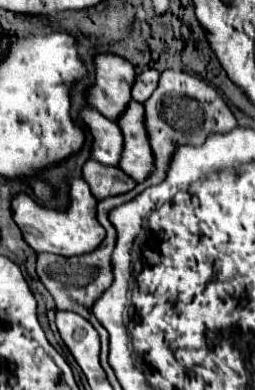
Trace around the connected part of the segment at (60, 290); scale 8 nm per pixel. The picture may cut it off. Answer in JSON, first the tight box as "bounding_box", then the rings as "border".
{"bounding_box":[36,191,132,371],"border":[[[132,191],[124,193],[124,195],[114,195],[114,197],[106,197],[102,201],[98,201],[98,221],[100,225],[106,229],[106,237],[104,241],[86,255],[76,255],[76,257],[62,257],[62,255],[54,255],[54,253],[38,253],[38,261],[36,261],[36,273],[38,279],[44,283],[44,287],[50,291],[50,295],[56,301],[56,309],[66,309],[66,311],[74,311],[80,313],[84,319],[88,319],[94,329],[100,333],[100,341],[102,341],[102,351],[100,351],[100,363],[104,367],[104,371],[110,371],[108,365],[108,331],[102,327],[102,323],[94,317],[92,313],[92,303],[102,295],[102,291],[106,287],[110,287],[112,283],[112,269],[110,269],[110,255],[114,249],[114,227],[108,221],[108,211],[116,205],[122,205],[126,201],[132,199]]]}

